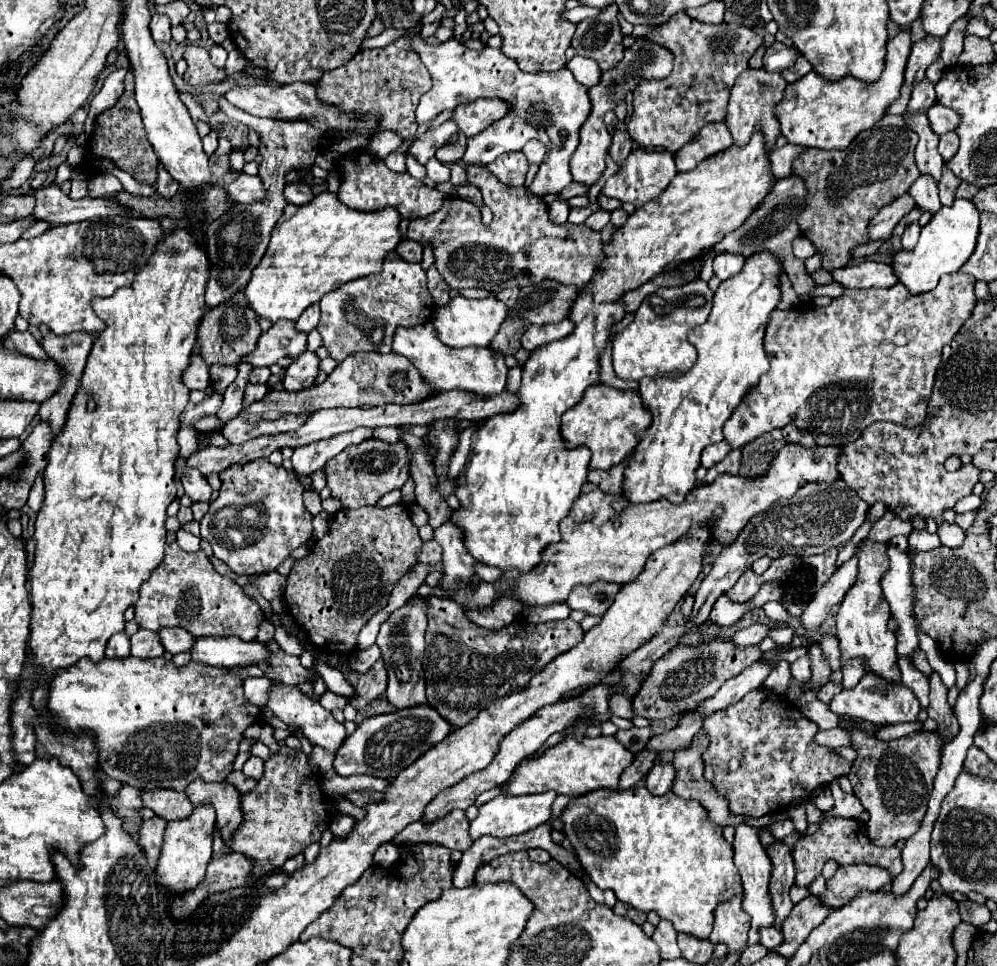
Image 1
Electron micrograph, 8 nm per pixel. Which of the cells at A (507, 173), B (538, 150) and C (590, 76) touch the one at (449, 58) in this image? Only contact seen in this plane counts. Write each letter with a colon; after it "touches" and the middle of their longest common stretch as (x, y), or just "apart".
A: touches (502, 154)
B: touches (541, 142)
C: touches (576, 78)

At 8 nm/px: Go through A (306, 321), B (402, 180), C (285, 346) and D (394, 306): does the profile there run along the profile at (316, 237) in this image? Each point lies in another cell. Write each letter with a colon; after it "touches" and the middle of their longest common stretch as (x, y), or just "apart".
A: touches (305, 309)
B: touches (368, 211)
C: touches (284, 318)
D: touches (359, 277)

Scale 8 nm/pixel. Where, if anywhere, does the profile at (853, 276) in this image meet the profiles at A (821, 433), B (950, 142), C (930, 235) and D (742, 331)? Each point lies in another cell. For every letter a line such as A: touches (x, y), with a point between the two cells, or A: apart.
A: touches (871, 287)
B: apart
C: touches (893, 273)
D: apart

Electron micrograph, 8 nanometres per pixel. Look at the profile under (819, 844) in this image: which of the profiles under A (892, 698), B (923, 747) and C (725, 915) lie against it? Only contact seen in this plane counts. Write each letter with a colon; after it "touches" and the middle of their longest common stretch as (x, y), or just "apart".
A: apart
B: touches (875, 843)
C: apart

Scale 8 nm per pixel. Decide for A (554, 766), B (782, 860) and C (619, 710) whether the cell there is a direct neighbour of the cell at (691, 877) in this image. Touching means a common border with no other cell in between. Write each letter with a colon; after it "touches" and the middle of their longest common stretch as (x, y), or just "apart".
A: touches (595, 789)
B: apart
C: apart

